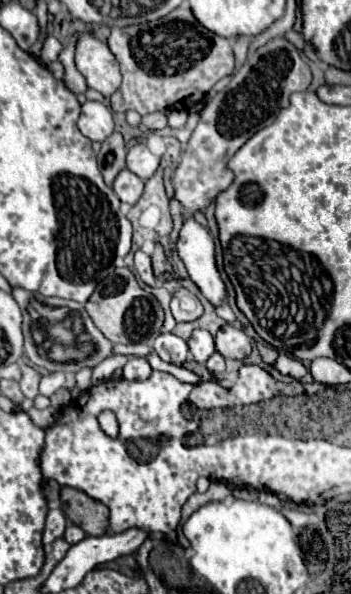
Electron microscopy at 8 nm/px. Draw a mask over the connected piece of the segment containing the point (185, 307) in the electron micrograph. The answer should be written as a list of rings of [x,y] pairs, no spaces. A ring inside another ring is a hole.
[[[179,287],[171,297],[171,313],[175,321],[195,321],[203,315],[203,305],[193,293]]]

